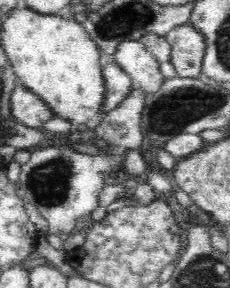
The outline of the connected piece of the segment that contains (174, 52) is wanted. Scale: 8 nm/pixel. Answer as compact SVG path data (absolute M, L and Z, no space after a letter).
M188 23L165 33L169 43L169 64L180 77L198 77L204 55L203 37Z

